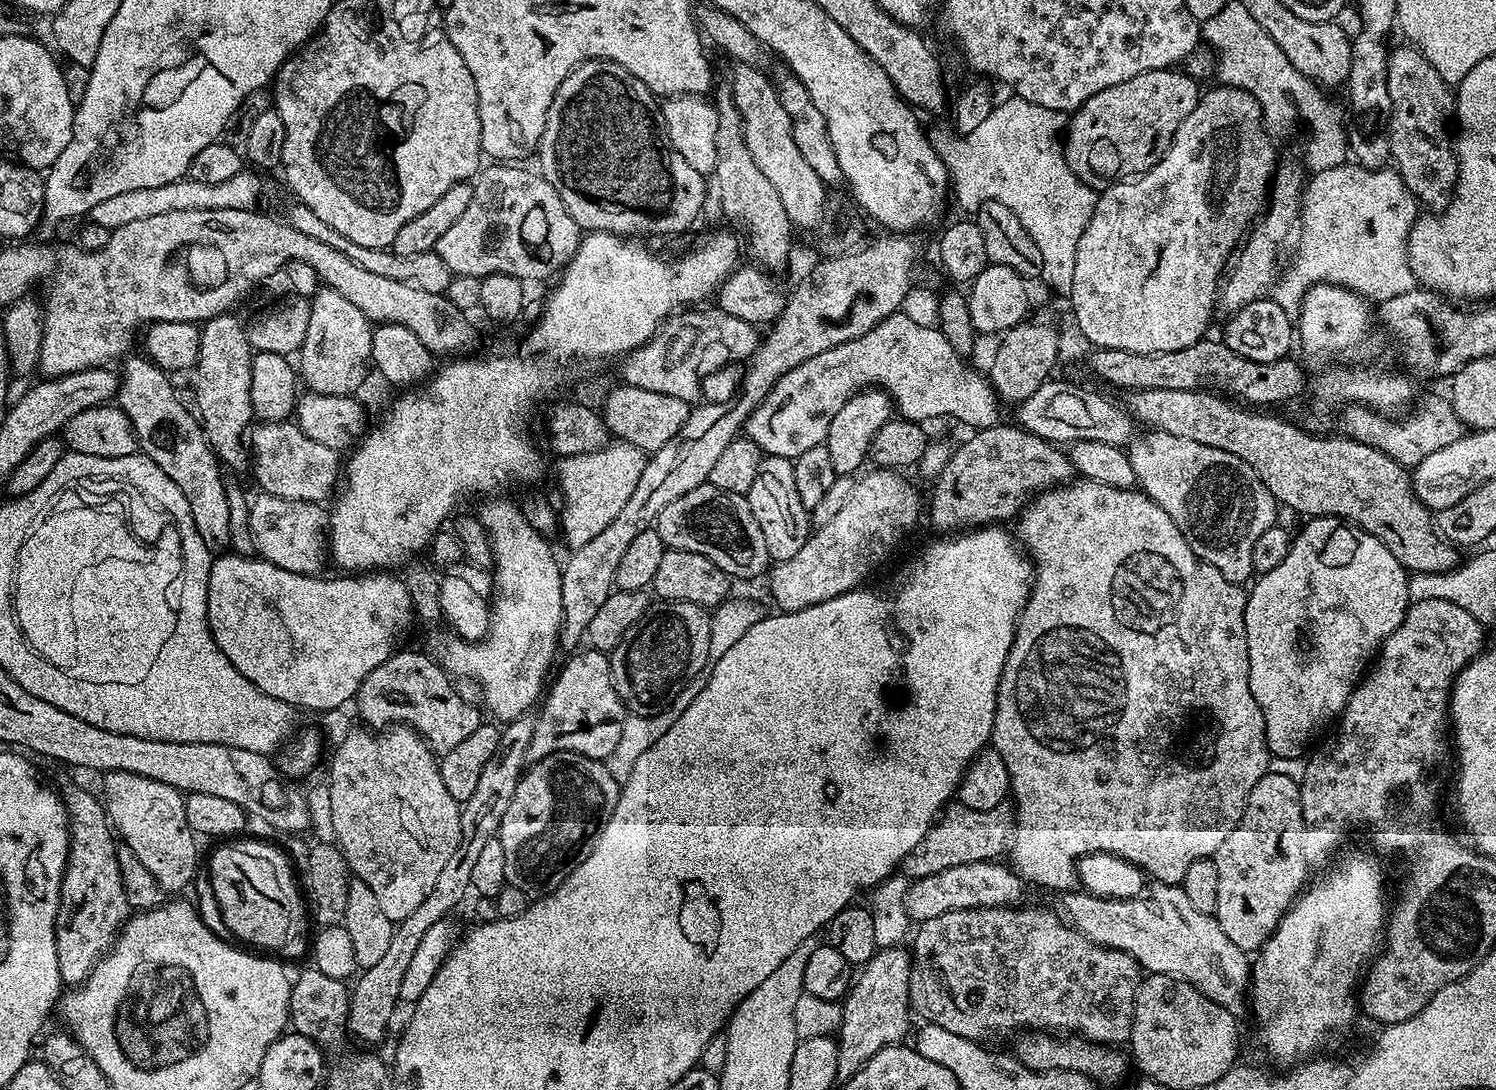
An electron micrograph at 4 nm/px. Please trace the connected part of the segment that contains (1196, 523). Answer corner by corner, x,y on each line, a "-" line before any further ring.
1155,430
1145,433
1145,436
1137,435
1126,448
1130,466
1134,466
1139,491
1158,502
1158,506
1170,514
1174,526
1182,530
1186,542
1190,542
1190,550
1194,550
1198,558
1210,562
1210,566
1214,566
1226,582
1247,585
1254,576
1254,546
1258,537
1275,525
1278,501
1272,497
1270,490
1266,490
1262,478
1254,474
1252,467
1242,462
1242,458
1234,458
1234,454
1226,454
1226,450
1218,450
1214,446
1202,446
1202,442
1174,438
1174,434

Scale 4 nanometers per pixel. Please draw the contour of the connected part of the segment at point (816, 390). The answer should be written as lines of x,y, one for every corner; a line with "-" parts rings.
899,310
866,330
866,334
850,342
842,342
842,346
825,350
818,354
818,358
806,358
802,366
782,374
770,394
766,394
764,401
750,413
743,431
749,440
759,446
764,456
781,456
795,461
796,457
806,454
806,450
827,441
834,414
838,414
838,410
842,410
842,406
846,406
846,402
854,398
856,392
874,387
888,393
895,411
903,419
929,422
928,420
936,420
939,416
953,416
954,419
969,424
969,429
989,428
1001,419
1002,404
987,375
983,371
975,372
968,363
965,357
959,356
950,348
950,343
946,342
939,328
920,326

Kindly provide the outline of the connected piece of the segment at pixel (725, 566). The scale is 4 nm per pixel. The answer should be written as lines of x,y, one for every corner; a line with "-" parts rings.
703,484
670,502
670,506
658,514
654,527
665,549
677,548
702,554
702,558
710,558
710,562
714,562
714,566
721,568
729,578
752,580
769,571
766,541
762,539
762,530
754,514
750,514
747,495
730,494
718,490
713,484

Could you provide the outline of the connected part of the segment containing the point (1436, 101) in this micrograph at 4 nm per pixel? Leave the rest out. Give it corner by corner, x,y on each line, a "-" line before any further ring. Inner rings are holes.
1404,46
1408,48
1393,47
1388,54
1388,89
1390,90
1390,106
1388,117
1388,141
1392,147
1392,160
1394,167
1399,172
1402,182
1406,182
1406,186
1410,189
1419,200
1421,205
1437,204
1436,206
1443,206
1448,203
1450,193
1455,189
1456,176
1460,172
1460,163
1456,161
1456,145
1454,143
1453,133
1450,131
1450,121
1454,116
1454,92
1449,84
1438,74
1438,70
1434,70
1434,66
1430,66
1430,62
1420,53
1420,49
1415,46

